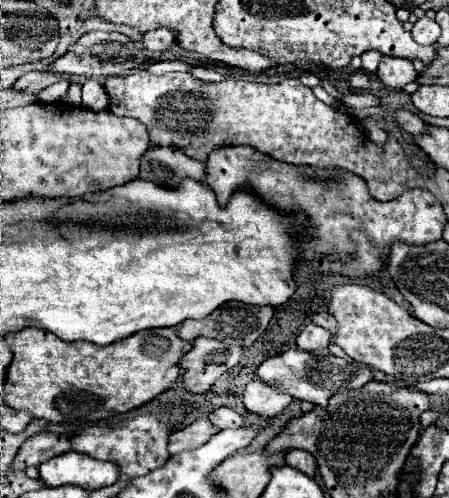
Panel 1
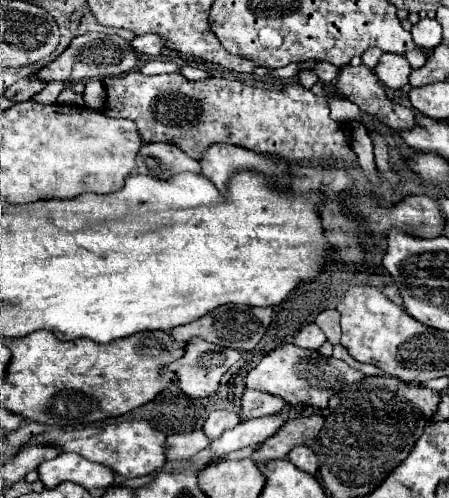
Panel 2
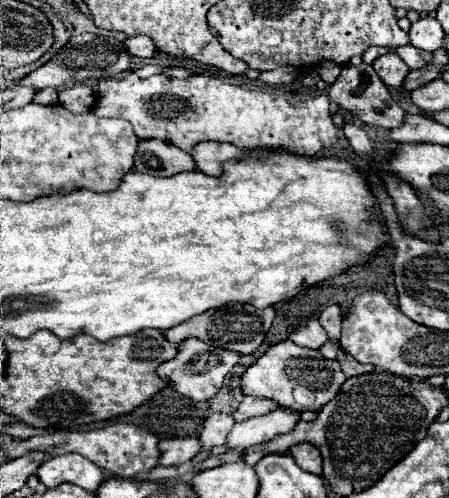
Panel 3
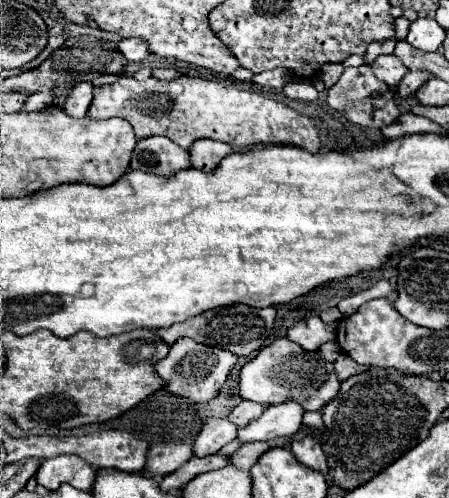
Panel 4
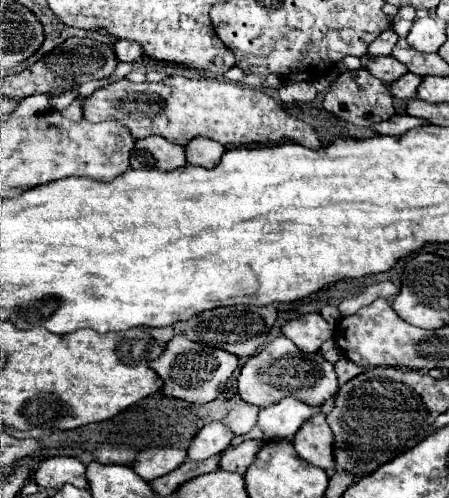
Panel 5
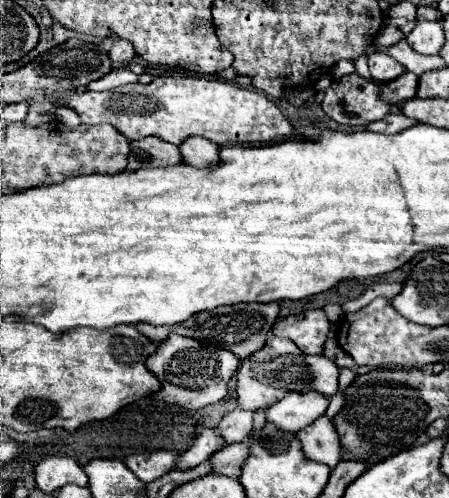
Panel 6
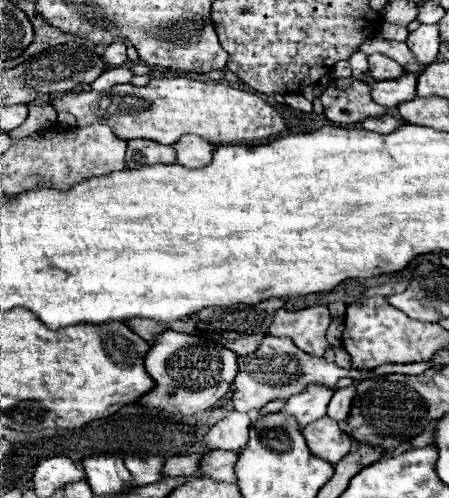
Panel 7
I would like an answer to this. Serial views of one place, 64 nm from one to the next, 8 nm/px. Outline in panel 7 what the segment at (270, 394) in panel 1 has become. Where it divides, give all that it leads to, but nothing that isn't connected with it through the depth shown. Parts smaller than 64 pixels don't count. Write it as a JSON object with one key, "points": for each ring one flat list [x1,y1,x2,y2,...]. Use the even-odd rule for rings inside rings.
{"points":[[232,410,224,420,214,424,204,436,210,450,242,450,248,442,250,416]]}

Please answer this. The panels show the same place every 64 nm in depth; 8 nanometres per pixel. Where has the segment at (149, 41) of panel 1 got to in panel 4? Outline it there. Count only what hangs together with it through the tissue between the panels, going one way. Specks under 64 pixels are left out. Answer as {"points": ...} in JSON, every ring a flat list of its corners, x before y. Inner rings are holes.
{"points":[[126,38,122,40,120,44,120,52,124,54,124,58,128,62,138,62,138,60,144,60,150,52,148,52,148,42,140,40,140,38]]}

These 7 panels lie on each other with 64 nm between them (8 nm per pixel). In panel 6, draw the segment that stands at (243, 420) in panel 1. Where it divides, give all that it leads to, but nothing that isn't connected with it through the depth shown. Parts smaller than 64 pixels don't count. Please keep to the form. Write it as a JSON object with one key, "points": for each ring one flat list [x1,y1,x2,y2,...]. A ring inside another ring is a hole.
{"points":[[204,428,200,432,200,436,196,438,194,446,190,450,186,450,180,458,176,468,192,468,198,466,200,462,206,462,212,458,214,452,218,452,220,448,224,448,224,440,220,436,220,432,216,432,214,428]]}

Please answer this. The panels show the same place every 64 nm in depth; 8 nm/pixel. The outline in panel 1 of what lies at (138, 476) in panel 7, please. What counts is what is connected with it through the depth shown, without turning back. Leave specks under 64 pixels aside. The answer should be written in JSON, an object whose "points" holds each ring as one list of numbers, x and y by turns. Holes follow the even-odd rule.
{"points":[[200,418,196,422,192,422,190,426,172,432,170,434,170,444,168,444,168,452,174,456,178,452,184,450,192,450,202,446,210,436,214,436,218,432,218,428,208,420,208,418]]}

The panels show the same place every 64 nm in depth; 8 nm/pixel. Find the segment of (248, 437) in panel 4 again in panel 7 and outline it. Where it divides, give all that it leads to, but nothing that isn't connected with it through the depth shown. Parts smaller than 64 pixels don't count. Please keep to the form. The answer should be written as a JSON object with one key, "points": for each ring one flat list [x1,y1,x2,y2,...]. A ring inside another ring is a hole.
{"points":[[310,384,302,394,290,396,286,406,280,410,282,416,294,418,300,428,306,428,310,422,322,418,326,414,326,406,332,398,334,390,322,384]]}

